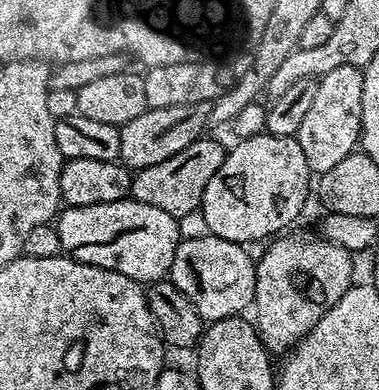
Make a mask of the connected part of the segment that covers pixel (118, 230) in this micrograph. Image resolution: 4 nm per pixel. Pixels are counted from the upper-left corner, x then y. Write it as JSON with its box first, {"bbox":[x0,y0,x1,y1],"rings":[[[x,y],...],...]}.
{"bbox":[54,198,182,285],"rings":[[[134,198],[110,201],[106,205],[86,205],[85,207],[65,206],[57,214],[54,226],[58,233],[58,241],[63,254],[79,263],[94,265],[102,269],[110,269],[114,273],[122,273],[122,277],[130,277],[141,285],[157,283],[171,272],[174,265],[174,253],[182,238],[181,220],[174,218],[163,209],[154,209],[154,205],[142,205],[142,201]]]}

